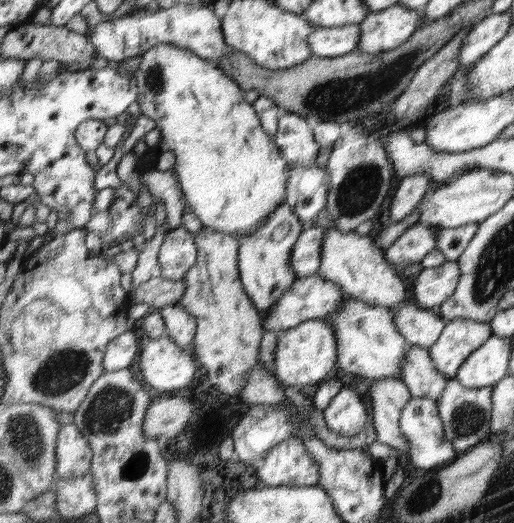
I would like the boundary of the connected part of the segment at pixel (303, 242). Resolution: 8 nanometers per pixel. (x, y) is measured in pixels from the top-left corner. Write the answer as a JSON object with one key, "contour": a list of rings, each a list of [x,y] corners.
{"contour":[[[312,226],[299,235],[292,252],[292,268],[298,278],[318,274],[324,240],[322,226]]]}

